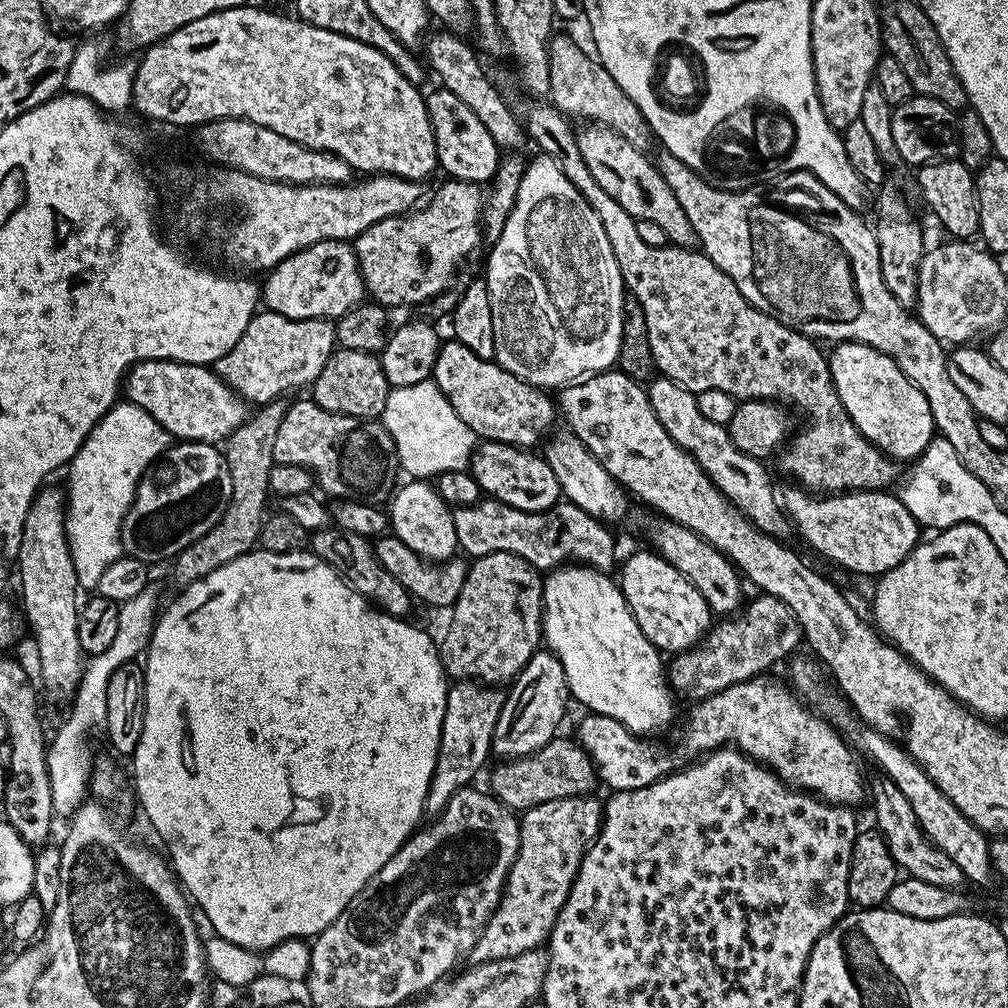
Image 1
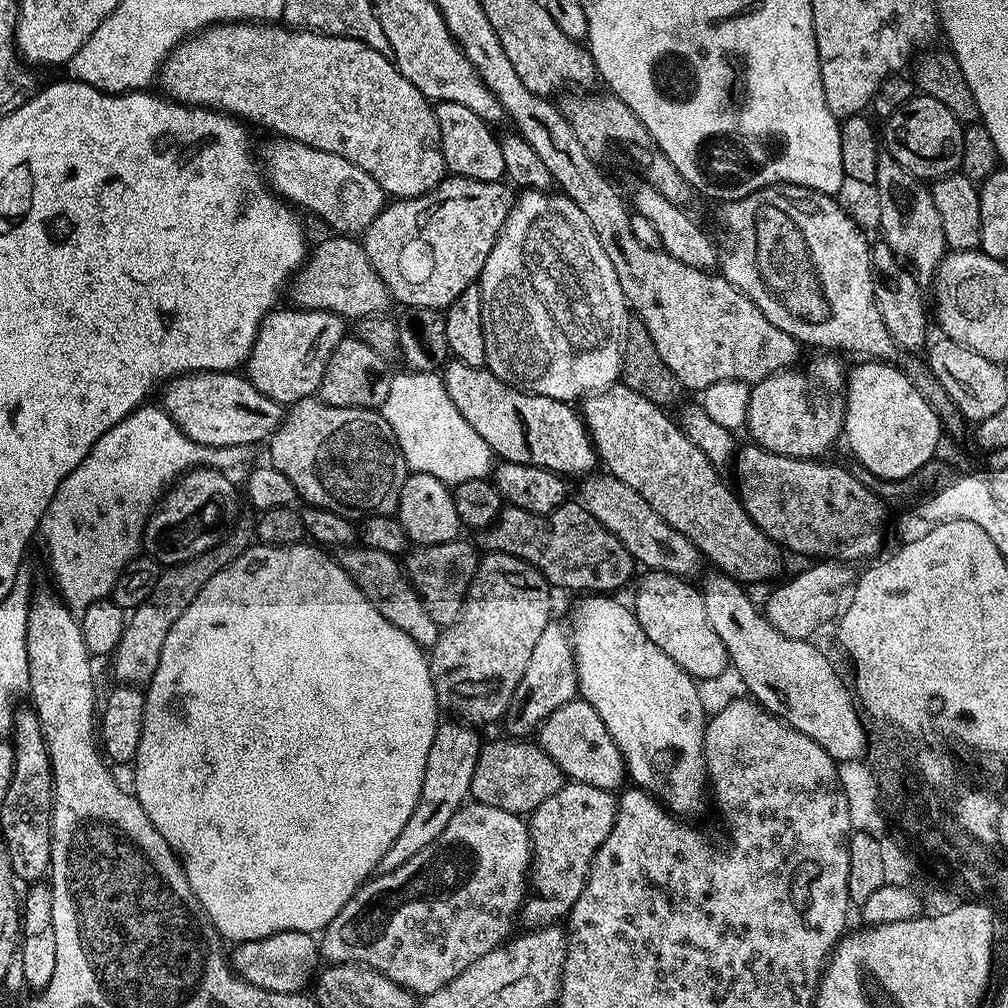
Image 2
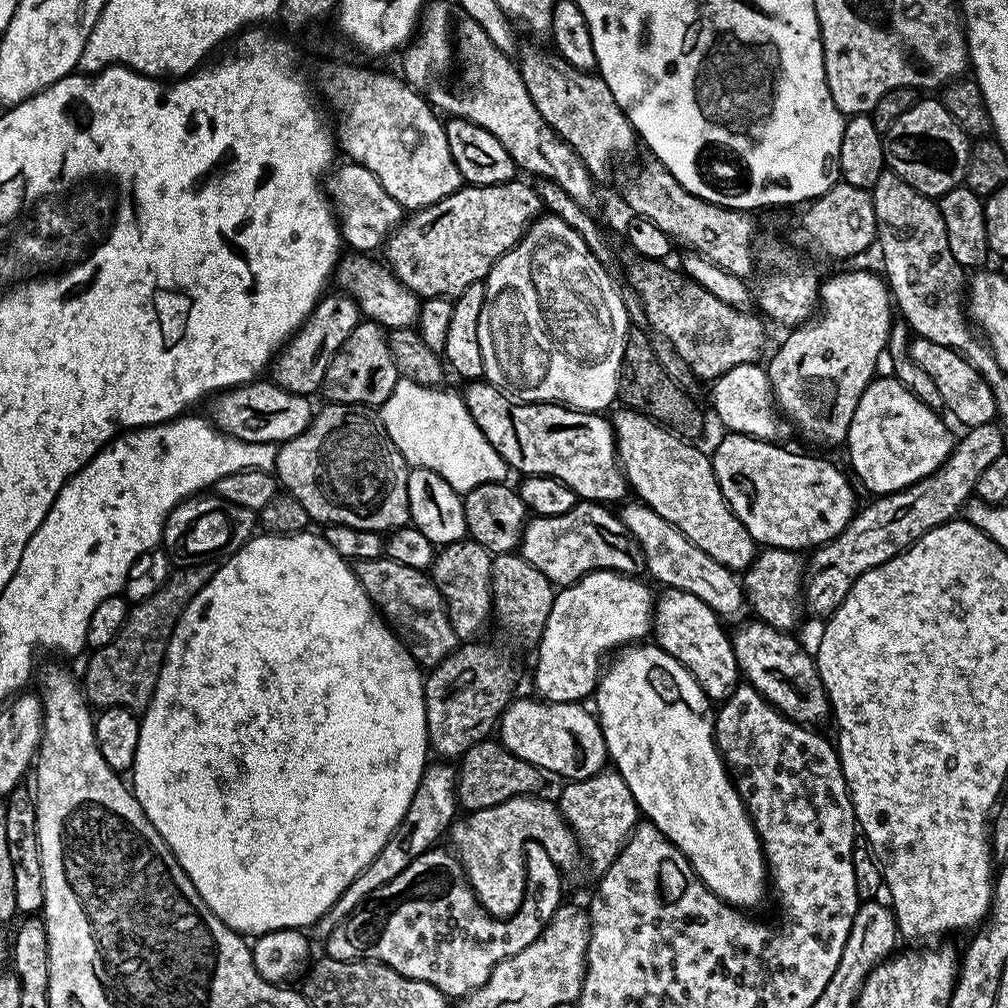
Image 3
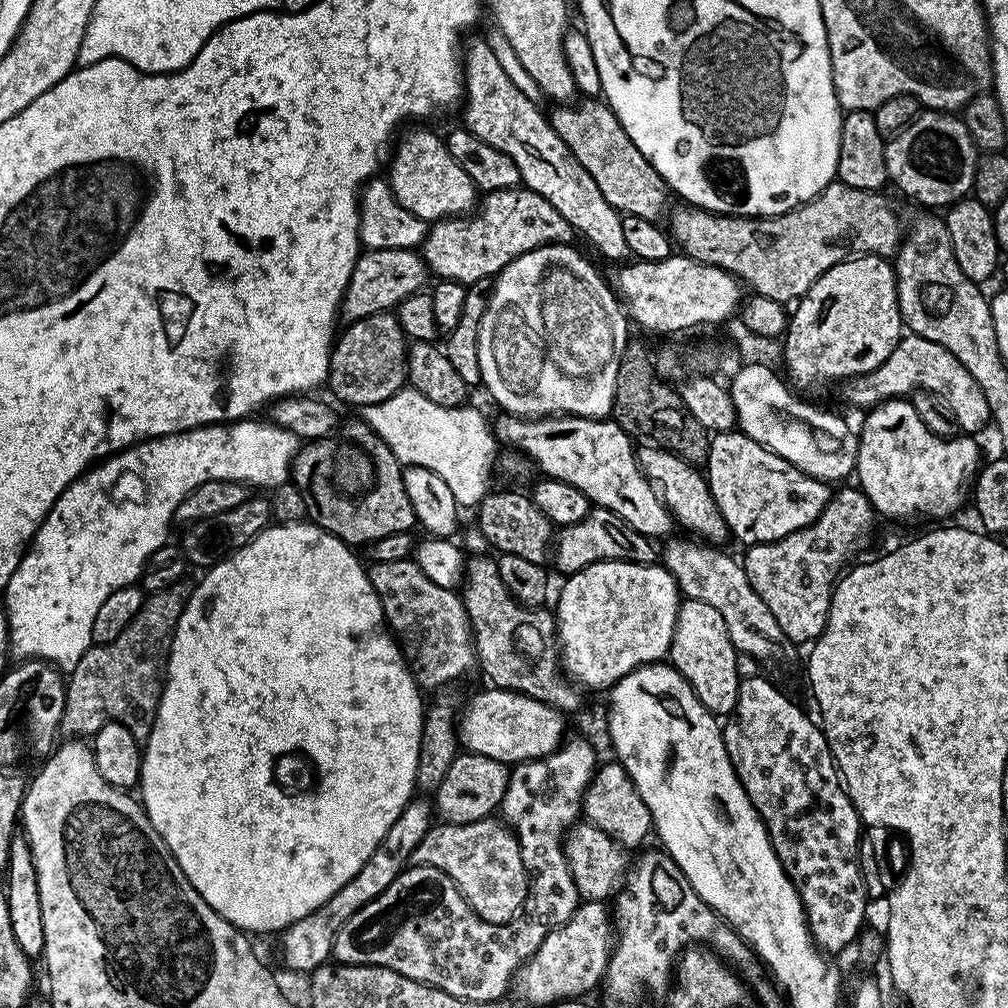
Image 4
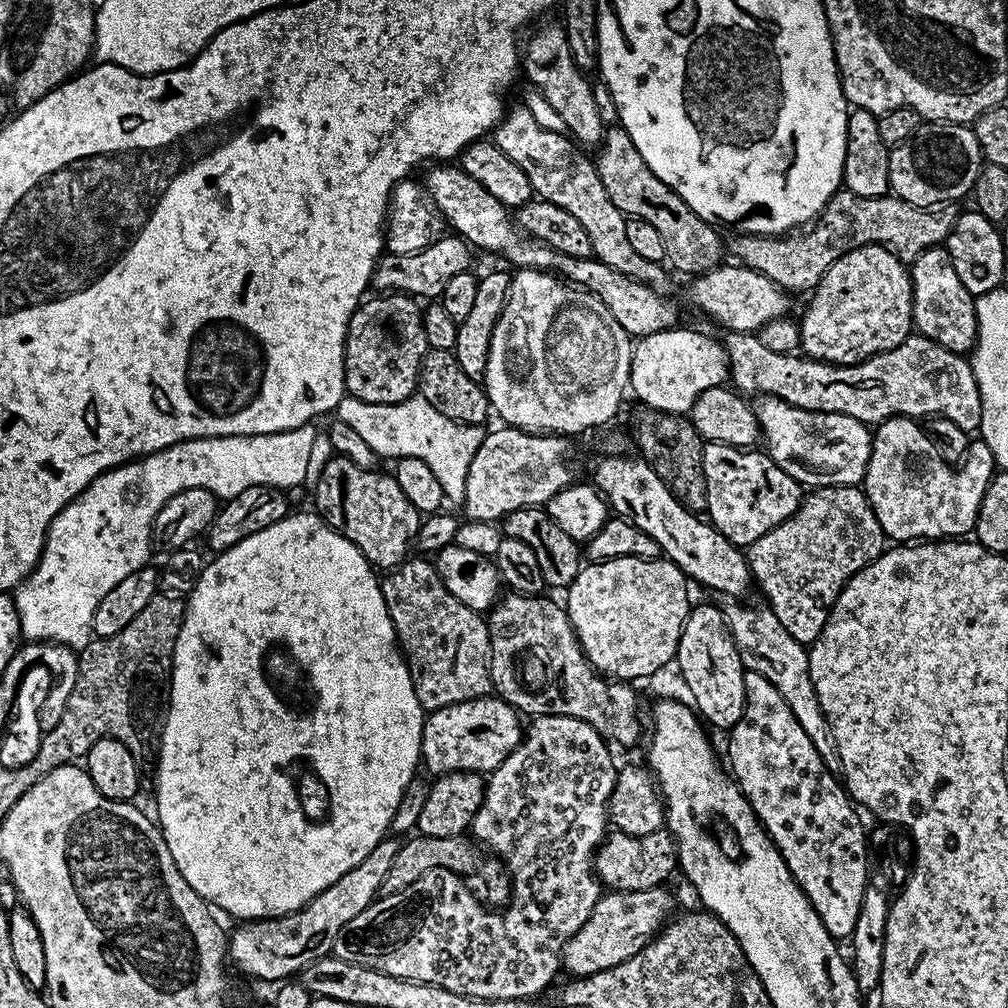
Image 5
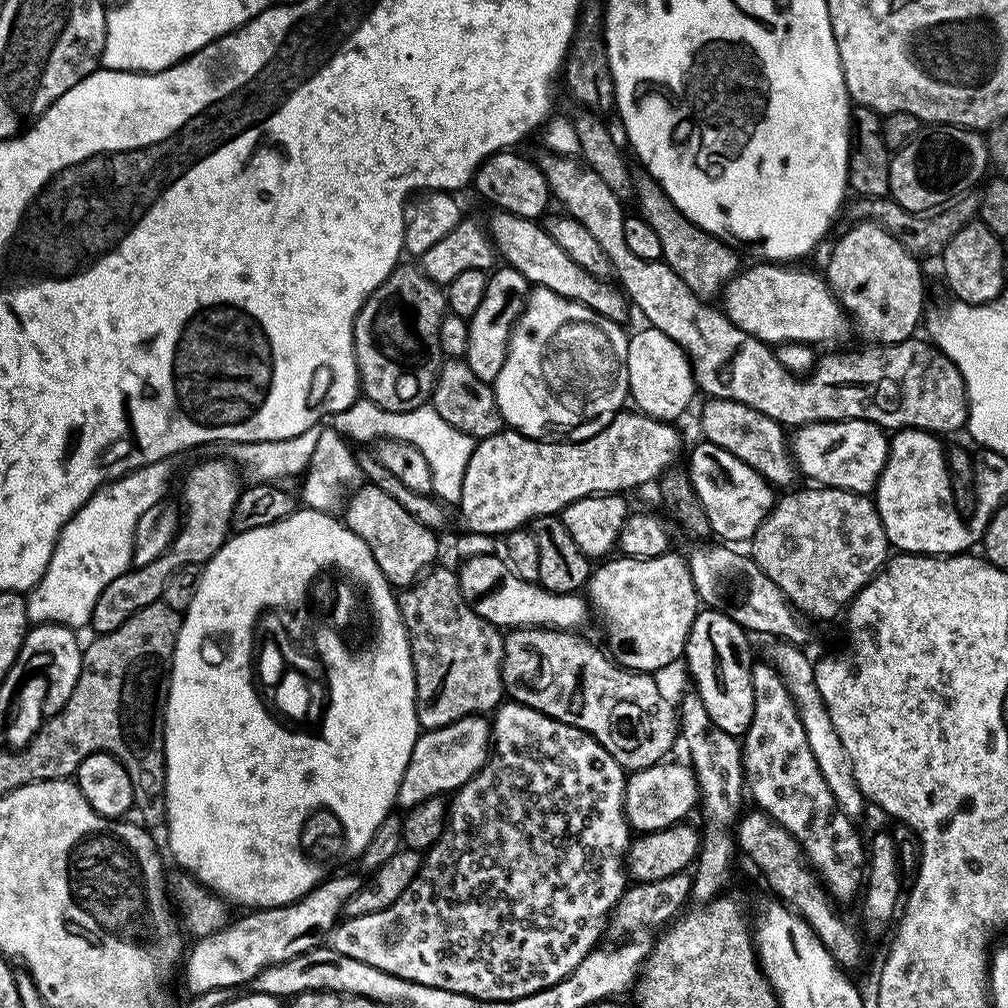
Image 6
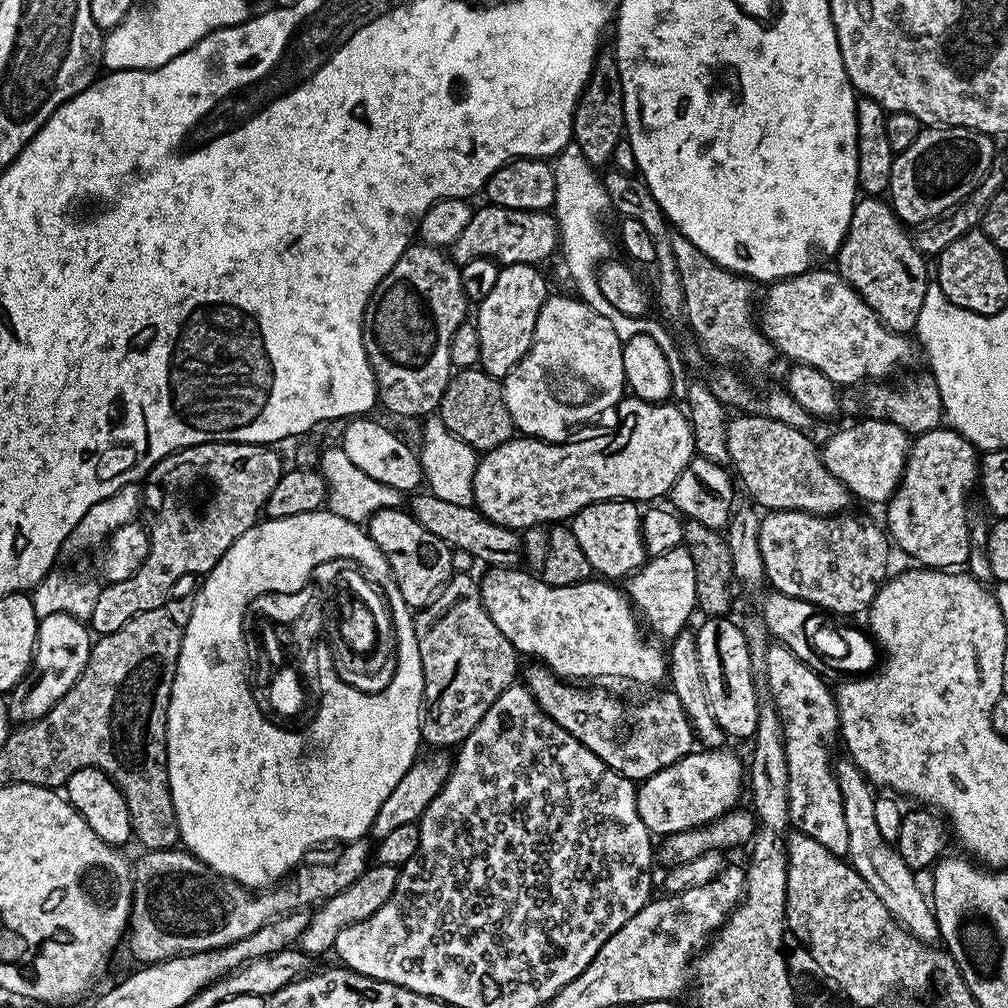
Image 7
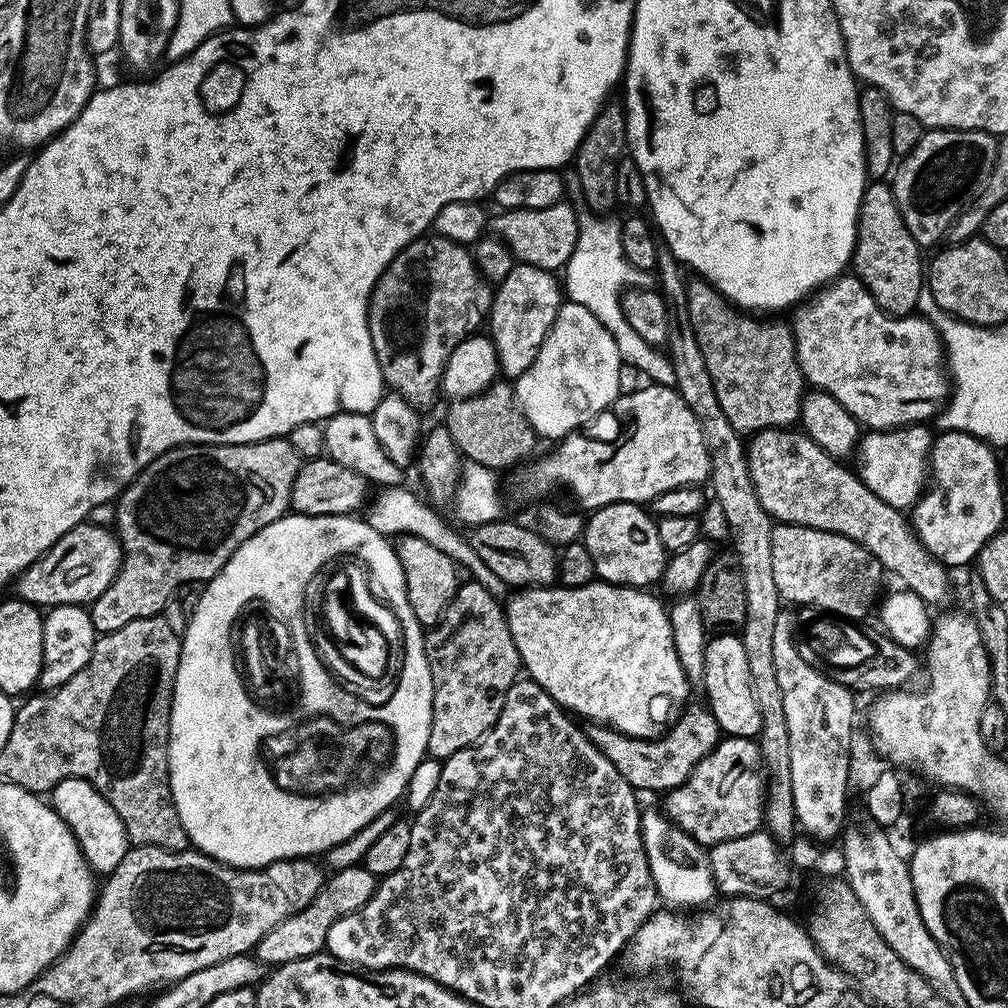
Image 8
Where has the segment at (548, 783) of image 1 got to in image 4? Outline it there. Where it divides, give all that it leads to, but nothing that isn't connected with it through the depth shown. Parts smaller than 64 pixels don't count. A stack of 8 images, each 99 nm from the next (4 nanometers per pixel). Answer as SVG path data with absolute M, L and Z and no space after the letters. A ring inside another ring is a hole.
M461 751L450 762L450 770L436 787L434 793L434 812L443 823L465 824L489 819L499 809L508 785L509 765L482 754Z

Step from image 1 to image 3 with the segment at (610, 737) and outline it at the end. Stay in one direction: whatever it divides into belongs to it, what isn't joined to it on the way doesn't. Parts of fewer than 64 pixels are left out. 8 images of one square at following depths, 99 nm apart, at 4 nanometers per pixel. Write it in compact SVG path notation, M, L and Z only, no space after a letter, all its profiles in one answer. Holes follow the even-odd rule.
M539 698L520 699L513 699L498 721L498 739L506 750L510 750L510 754L522 758L522 762L530 762L540 769L541 773L553 772L556 776L565 776L563 779L568 782L585 780L605 771L609 763L608 747L600 729L600 721L589 709L589 713L584 709L583 703L549 704L548 701Z

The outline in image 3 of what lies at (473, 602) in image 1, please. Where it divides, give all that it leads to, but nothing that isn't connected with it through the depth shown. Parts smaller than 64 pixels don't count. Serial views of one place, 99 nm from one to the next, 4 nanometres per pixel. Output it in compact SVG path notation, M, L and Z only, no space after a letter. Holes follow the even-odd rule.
M500 554L492 561L492 611L494 620L501 624L512 636L525 636L532 642L539 641L542 630L546 626L546 618L550 618L550 606L556 600L557 589L542 574L542 570L534 570L530 562L526 562L519 554ZM461 643L424 678L428 747L444 762L455 761L470 746L489 739L517 695L516 668L507 650L480 643Z

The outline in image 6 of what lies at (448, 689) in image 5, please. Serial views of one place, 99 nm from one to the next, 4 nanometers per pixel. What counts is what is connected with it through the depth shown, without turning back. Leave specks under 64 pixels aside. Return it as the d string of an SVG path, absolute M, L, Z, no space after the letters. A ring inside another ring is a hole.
M433 566L409 588L399 589L396 597L402 614L407 639L407 651L414 666L416 683L416 717L421 729L441 728L458 718L491 713L500 707L506 693L502 682L502 654L504 636L486 618L482 618L468 605L460 589L460 578L455 571Z

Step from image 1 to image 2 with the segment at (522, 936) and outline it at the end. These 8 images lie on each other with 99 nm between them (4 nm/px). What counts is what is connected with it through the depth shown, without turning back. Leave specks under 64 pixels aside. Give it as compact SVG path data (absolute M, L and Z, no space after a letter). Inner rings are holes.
M568 782L530 813L530 895L522 909L528 926L552 926L567 917L586 886L592 859L614 826L617 807L617 797L609 789Z

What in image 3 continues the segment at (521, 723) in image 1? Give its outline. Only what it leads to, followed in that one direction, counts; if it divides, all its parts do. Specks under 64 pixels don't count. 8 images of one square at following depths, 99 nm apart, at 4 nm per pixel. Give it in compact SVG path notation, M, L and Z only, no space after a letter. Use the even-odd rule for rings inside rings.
M591 572L578 582L561 587L538 641L540 649L532 672L535 695L549 704L587 701L600 683L604 655L643 641L653 628L654 592L652 596L640 578L623 572Z

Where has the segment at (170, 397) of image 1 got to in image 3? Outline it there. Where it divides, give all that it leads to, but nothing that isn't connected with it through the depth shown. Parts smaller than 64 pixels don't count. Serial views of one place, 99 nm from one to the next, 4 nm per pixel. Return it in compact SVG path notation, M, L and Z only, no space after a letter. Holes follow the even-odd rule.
M257 378L251 384L225 388L211 397L210 420L220 431L242 442L266 442L279 446L290 438L298 438L298 434L310 426L314 415L312 402L307 396L278 387L271 379Z

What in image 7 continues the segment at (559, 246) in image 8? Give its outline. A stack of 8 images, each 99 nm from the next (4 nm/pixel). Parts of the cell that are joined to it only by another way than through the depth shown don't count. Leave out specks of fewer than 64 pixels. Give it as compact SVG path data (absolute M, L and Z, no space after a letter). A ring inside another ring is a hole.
M485 203L485 208L477 207L473 211L470 222L462 230L462 234L450 246L450 255L457 265L474 262L474 258L490 258L497 264L535 264L543 265L543 260L548 260L552 255L557 255L560 243L560 229L556 227L556 217L551 211L531 212L530 210L510 210L506 206Z

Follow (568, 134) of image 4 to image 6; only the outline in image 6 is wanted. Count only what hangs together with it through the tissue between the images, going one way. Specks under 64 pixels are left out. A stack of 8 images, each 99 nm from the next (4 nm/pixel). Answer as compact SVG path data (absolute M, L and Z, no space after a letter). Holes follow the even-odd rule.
M647 174L635 177L635 200L637 206L640 207L637 208L638 215L646 222L650 222L650 226L654 226L654 234L658 234L658 239L662 242L664 263L672 267L674 274L678 274L678 278L682 278L682 282L686 282L690 290L694 290L697 298L709 302L715 301L723 293L728 281L741 271L742 263L740 264L735 252L737 249L721 237L712 236L694 222L690 222L686 214L682 214L682 210L678 210L678 206L670 202L670 198L662 190L660 183Z

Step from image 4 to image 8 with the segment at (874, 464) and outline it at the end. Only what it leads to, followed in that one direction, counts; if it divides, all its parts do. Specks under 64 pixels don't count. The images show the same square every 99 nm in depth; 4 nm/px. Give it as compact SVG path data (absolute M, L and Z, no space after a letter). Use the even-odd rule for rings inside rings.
M944 430L933 439L928 458L930 479L927 481L926 491L911 509L910 523L922 546L926 546L926 550L930 550L930 554L949 569L955 570L963 564L971 565L984 543L1005 527L1004 488L1000 485L1000 464L992 452L995 452L993 445L985 444L969 432Z

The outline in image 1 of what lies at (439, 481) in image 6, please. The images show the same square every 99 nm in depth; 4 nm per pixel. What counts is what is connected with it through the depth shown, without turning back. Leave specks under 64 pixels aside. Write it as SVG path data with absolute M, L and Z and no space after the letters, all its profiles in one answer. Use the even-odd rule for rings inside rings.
M432 380L418 382L418 386L402 386L389 391L382 417L384 429L394 438L396 459L399 467L409 472L412 478L435 478L450 470L465 470L469 467L478 437L472 433L470 426L458 418L454 406L450 406L443 390Z

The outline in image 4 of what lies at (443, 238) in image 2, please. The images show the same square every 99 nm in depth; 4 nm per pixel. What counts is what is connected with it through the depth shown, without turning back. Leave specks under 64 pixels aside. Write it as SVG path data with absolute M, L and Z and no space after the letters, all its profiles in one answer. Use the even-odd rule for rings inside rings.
M517 186L487 193L471 214L435 221L429 227L427 236L424 237L422 255L433 277L441 280L456 280L467 286L479 280L495 277L514 258L530 250L547 244L572 244L573 240L574 233L570 222L566 222L566 218L562 218L562 214L558 214L558 210L554 210L554 206L550 206L550 202L542 198L542 194L523 186Z

